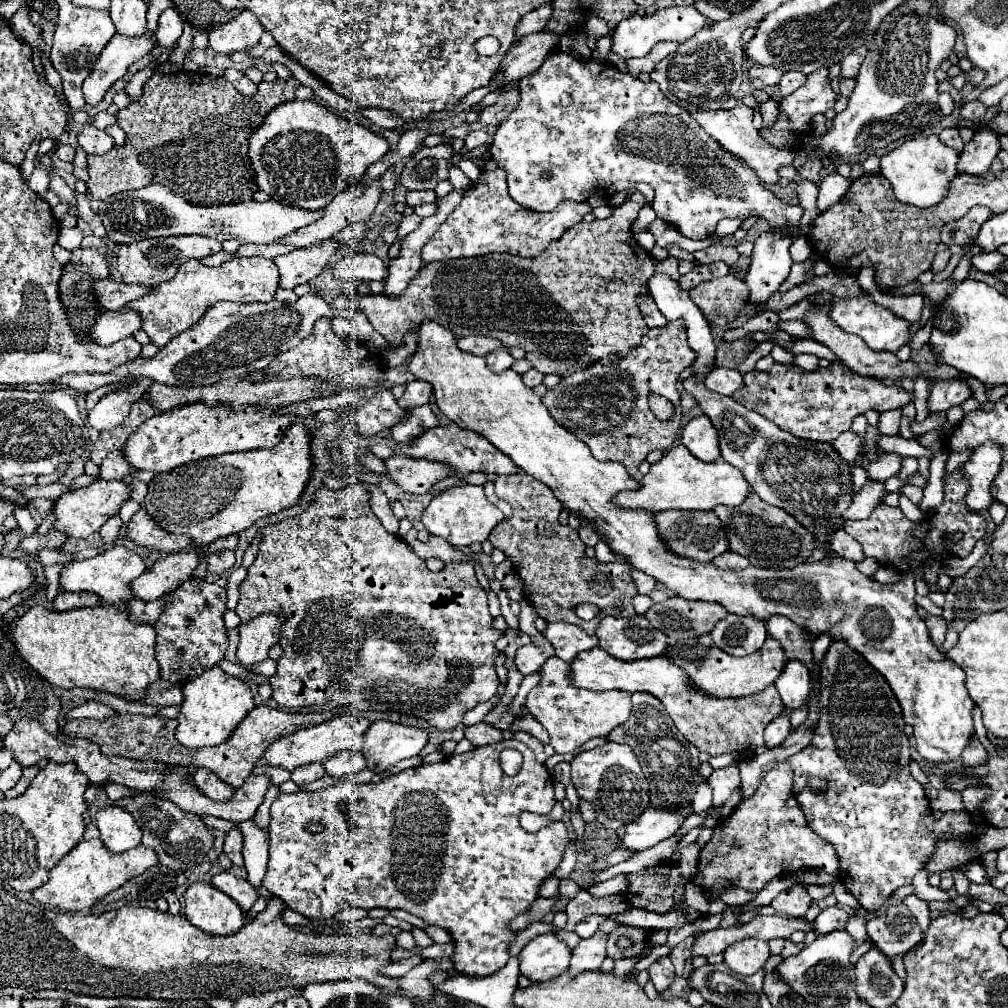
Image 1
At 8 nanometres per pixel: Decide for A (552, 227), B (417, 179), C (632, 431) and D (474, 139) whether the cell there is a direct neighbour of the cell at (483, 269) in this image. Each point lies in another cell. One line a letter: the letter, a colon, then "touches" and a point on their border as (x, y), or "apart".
A: touches (506, 253)
B: apart
C: touches (609, 355)
D: apart

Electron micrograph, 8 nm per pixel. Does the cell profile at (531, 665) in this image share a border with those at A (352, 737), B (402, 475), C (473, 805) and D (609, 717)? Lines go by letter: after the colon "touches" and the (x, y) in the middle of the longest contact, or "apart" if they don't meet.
A: apart
B: apart
C: apart
D: touches (544, 662)

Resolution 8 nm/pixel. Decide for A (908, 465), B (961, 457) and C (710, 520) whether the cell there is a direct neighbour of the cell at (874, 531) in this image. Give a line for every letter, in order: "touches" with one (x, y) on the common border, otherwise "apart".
A: apart
B: touches (952, 472)
C: apart

